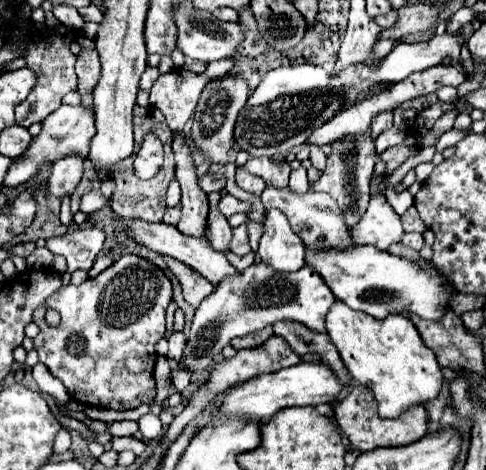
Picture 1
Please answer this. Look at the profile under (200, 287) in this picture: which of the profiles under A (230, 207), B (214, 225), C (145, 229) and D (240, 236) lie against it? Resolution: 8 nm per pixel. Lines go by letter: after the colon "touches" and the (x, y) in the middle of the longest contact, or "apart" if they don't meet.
A: apart
B: apart
C: touches (190, 267)
D: apart

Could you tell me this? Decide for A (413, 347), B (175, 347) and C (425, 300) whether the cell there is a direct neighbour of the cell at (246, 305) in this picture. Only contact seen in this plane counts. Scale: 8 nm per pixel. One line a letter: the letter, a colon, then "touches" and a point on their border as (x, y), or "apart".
A: touches (327, 314)
B: touches (183, 352)
C: touches (322, 279)

